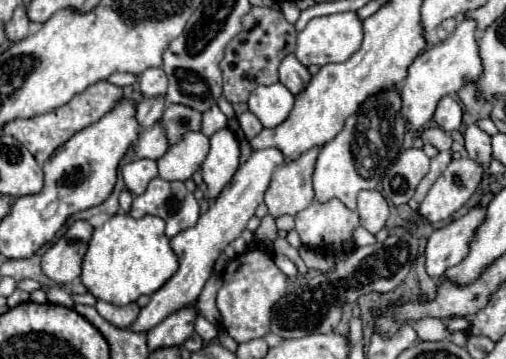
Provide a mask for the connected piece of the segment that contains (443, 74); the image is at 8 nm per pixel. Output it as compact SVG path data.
M467 16L459 18L459 24L449 38L421 52L415 58L415 62L409 66L409 74L401 86L401 98L403 98L401 114L405 114L405 120L409 122L407 126L409 130L421 130L433 118L433 112L443 96L453 96L467 82L477 82L481 78L483 64L479 58L475 30L477 30L477 24L473 18L467 18Z

